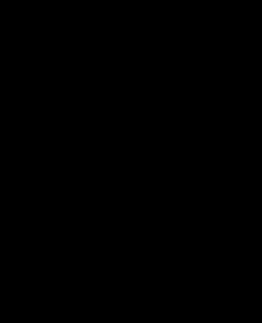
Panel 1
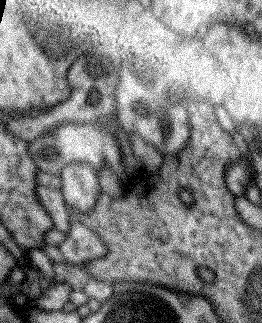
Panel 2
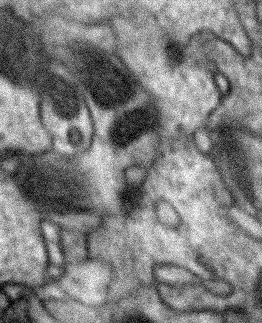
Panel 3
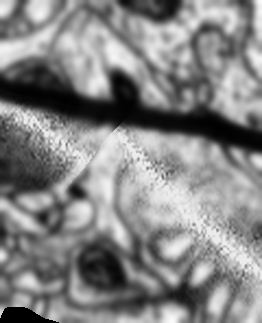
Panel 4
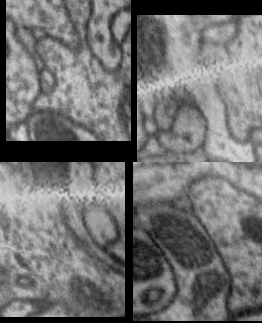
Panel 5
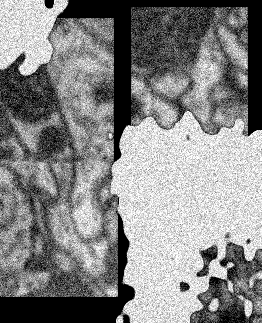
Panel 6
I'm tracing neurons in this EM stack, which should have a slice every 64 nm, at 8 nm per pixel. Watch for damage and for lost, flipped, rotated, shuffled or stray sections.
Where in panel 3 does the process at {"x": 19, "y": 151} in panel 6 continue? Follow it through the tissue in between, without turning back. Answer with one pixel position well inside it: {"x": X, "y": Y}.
{"x": 64, "y": 112}

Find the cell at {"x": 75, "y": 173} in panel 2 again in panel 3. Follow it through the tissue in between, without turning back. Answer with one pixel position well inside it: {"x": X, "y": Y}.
{"x": 75, "y": 248}

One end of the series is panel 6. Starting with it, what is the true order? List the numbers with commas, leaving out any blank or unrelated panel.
6, 4, 5, 3, 2

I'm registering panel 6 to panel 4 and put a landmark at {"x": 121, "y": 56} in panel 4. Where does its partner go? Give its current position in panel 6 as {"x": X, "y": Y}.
{"x": 106, "y": 66}

